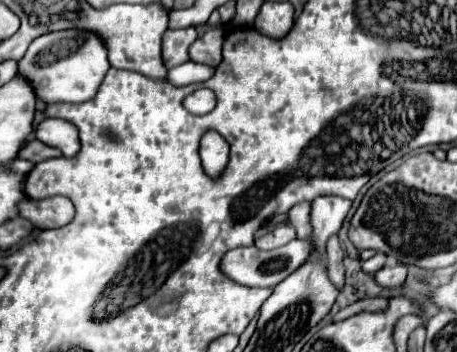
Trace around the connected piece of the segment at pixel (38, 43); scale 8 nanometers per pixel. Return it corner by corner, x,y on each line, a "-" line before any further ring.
61,30
35,38
27,48
25,56
19,60
17,74
23,76
25,80
31,80
35,96
49,106
57,102
81,104
91,100
107,70
109,70
107,50
93,32

